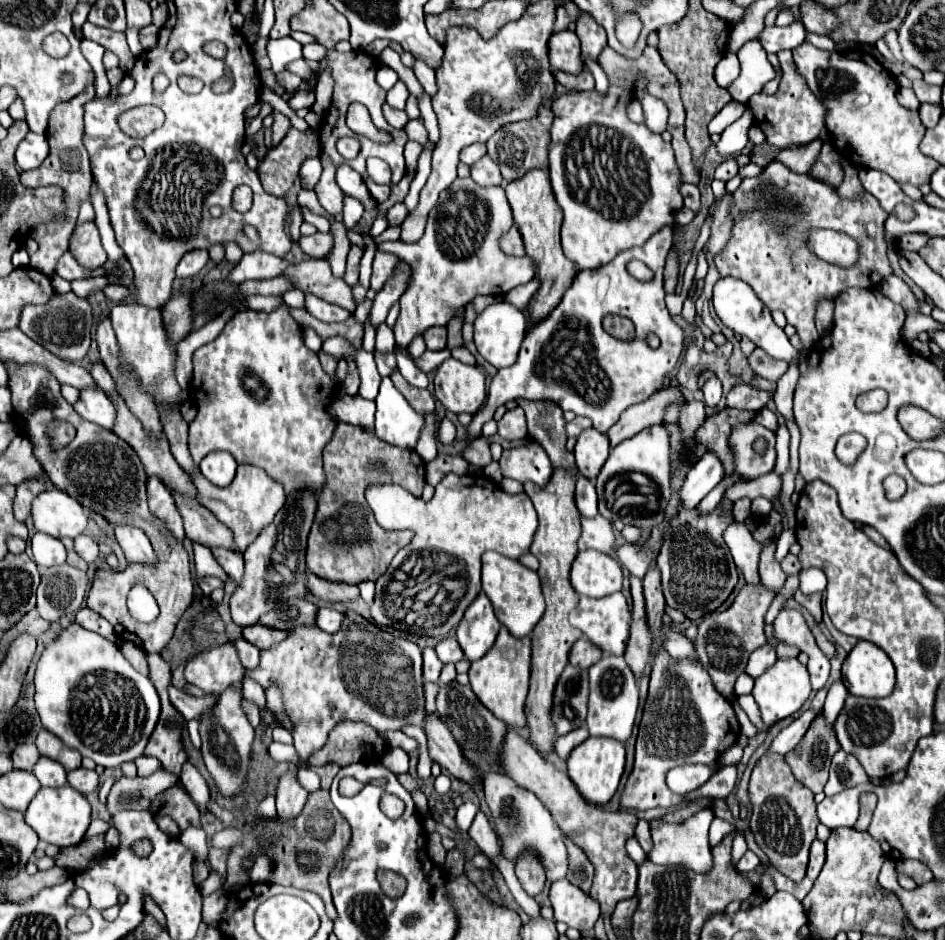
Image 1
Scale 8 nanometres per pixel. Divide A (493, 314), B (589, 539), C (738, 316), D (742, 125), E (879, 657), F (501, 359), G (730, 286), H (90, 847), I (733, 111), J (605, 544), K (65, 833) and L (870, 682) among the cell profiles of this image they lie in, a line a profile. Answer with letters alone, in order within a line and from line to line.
A F
B J
C G
D
E L
H
I
K

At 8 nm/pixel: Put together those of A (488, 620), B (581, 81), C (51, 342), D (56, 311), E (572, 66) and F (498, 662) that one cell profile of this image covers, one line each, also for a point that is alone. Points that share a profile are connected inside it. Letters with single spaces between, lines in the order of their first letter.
A
B
C D
E
F

